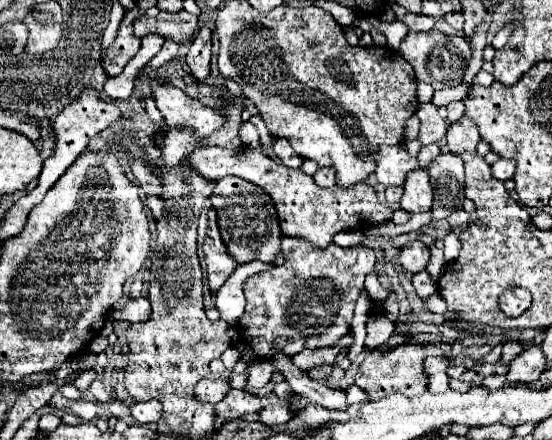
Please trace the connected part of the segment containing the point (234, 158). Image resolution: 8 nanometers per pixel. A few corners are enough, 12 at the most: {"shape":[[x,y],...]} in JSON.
{"shape":[[204,146],[206,180],[238,176],[272,200],[284,236],[326,248],[342,230],[388,222],[366,182],[322,188],[262,150]]}

